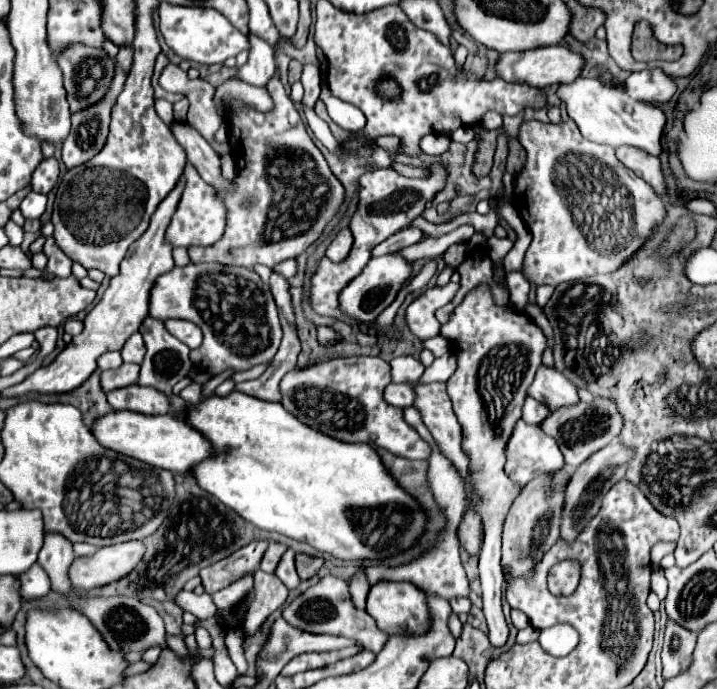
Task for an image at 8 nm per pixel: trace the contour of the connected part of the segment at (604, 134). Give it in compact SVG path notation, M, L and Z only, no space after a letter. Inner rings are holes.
M580 76L570 84L560 84L556 96L566 104L568 116L578 124L584 138L598 144L608 144L612 148L622 144L636 146L652 156L658 156L662 152L660 136L666 124L664 112L654 104L632 100L622 86L602 84L596 78Z

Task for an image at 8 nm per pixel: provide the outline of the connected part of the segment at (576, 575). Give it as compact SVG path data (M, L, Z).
M562 560L554 564L548 572L548 590L554 596L572 594L578 582L580 582L580 562L578 560Z

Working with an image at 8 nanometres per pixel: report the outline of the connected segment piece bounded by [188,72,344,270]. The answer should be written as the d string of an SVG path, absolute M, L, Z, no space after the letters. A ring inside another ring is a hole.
M278 72L266 88L276 104L272 112L262 114L240 104L232 104L228 110L230 148L238 164L234 182L238 188L234 192L218 192L226 200L228 226L214 246L188 248L194 264L218 262L252 270L256 264L272 268L282 260L296 258L322 234L344 200L342 184L312 142L298 108L278 80Z

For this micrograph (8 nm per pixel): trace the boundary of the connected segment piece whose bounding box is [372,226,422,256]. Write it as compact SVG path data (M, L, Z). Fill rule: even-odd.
M410 226L410 228L404 228L400 232L396 232L394 236L386 238L384 242L380 242L374 250L372 250L372 256L382 256L382 254L392 254L400 248L406 248L406 246L412 246L416 244L418 240L422 238L422 230Z

